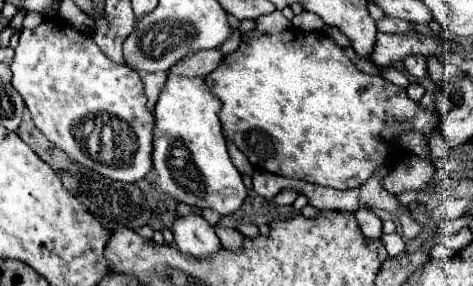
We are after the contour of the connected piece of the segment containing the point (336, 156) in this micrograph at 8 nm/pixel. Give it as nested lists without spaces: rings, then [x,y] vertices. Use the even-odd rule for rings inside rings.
[[[285,30],[273,36],[263,34],[247,44],[243,42],[235,52],[227,54],[221,66],[207,74],[205,80],[213,94],[223,102],[219,120],[225,136],[255,168],[337,190],[359,188],[365,184],[391,148],[397,146],[401,132],[417,130],[429,138],[437,118],[437,114],[423,110],[417,102],[407,98],[407,92],[393,82],[381,76],[363,74],[349,60],[345,50],[321,32],[297,35],[293,30]]]

